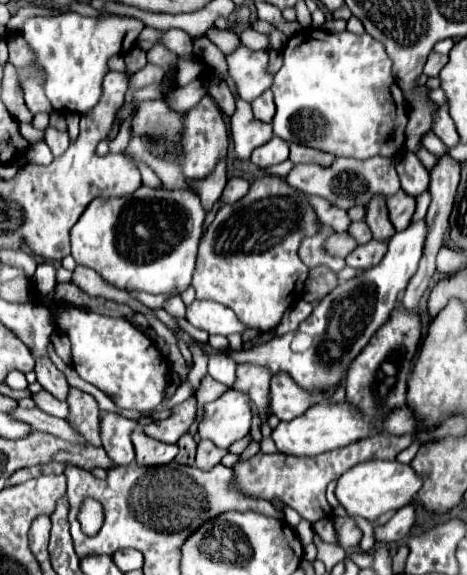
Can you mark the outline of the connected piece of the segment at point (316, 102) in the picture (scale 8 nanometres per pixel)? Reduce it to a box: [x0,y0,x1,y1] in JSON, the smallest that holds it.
[271,29,409,159]

